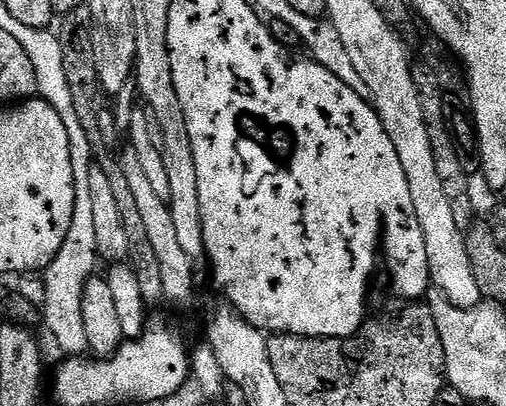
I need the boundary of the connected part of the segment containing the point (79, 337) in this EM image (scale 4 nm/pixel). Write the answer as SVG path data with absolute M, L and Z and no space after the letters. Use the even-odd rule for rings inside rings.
M88 242L87 245L75 246L75 248L83 248L87 252L81 254L71 250L71 244L63 244L63 248L53 257L53 261L49 263L45 274L45 308L43 308L43 318L55 318L48 326L48 329L53 334L53 338L62 346L63 349L69 350L70 355L81 356L86 352L85 349L90 349L87 332L84 328L84 314L81 311L81 299L84 296L84 288L89 278L94 277L99 259L99 252L93 249L93 242Z

